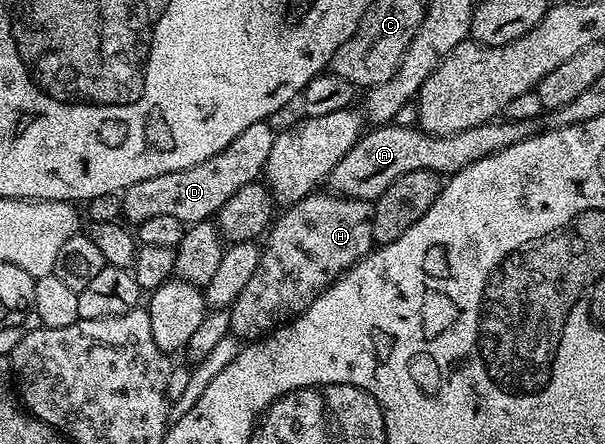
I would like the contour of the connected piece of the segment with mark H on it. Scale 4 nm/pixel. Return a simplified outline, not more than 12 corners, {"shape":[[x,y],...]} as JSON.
{"shape":[[307,195],[230,308],[255,341],[373,250],[367,199]]}

